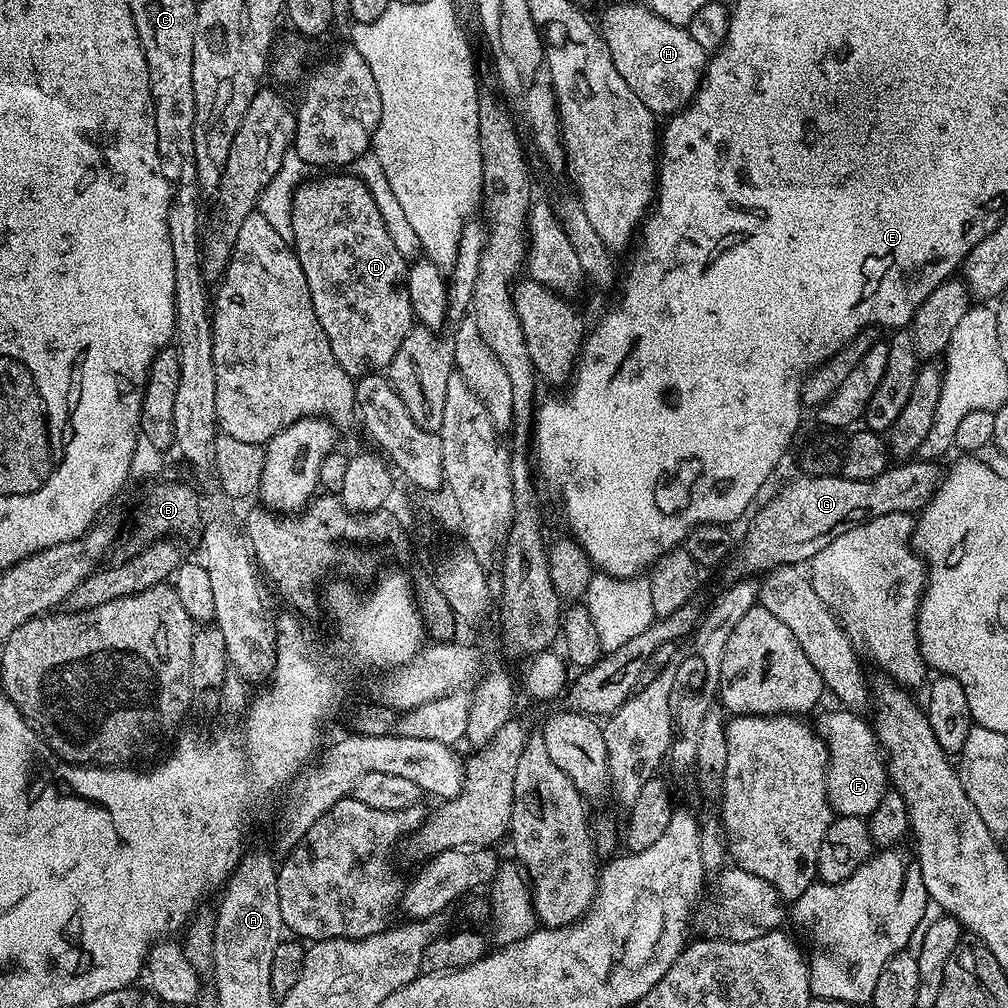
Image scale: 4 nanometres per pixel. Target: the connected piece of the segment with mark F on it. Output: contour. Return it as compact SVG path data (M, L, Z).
M843 706L835 710L826 713L818 723L818 731L828 748L828 802L833 813L868 818L890 788L886 757L873 725L860 717L863 715Z

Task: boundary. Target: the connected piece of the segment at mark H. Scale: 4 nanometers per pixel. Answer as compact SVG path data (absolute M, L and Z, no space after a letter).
M636 2L610 5L598 19L598 31L610 50L610 58L614 58L614 70L626 78L626 86L653 114L675 114L691 104L710 56L694 42L687 27L666 22L644 3Z

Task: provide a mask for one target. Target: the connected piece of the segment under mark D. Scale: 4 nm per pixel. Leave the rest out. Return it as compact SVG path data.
M324 174L321 180L305 179L304 183L292 195L292 238L291 245L298 262L302 266L302 274L306 274L306 286L310 286L310 298L314 302L314 314L318 314L318 322L322 322L322 330L326 330L326 338L330 338L330 350L334 350L334 358L338 358L338 366L346 370L354 378L369 376L371 372L383 373L388 364L398 354L398 346L402 346L402 338L414 327L414 317L410 306L410 296L406 294L404 273L406 261L398 250L394 250L394 242L390 242L390 234L386 231L386 222L382 222L382 214L378 214L378 206L370 194L370 190L356 175Z

